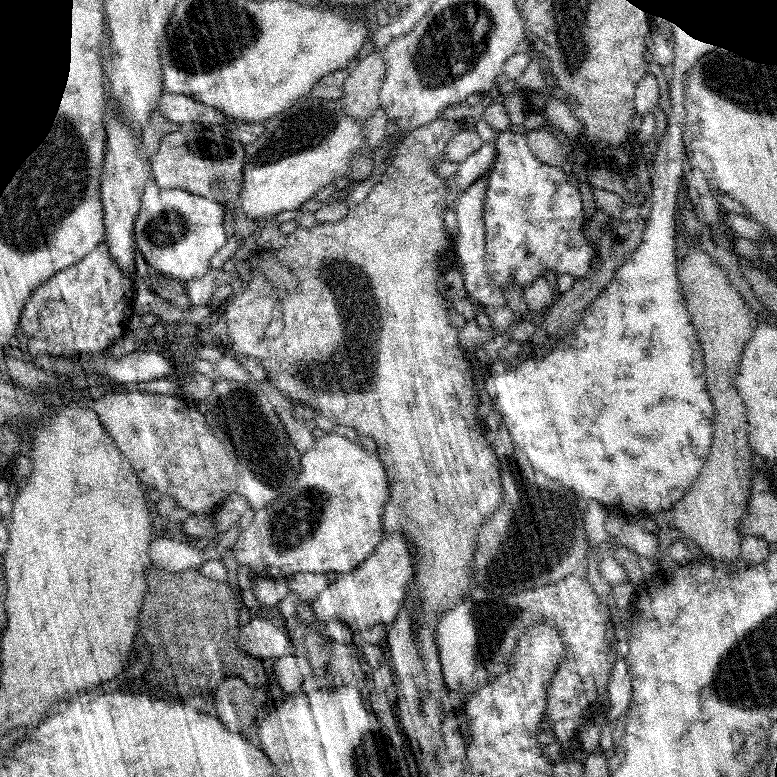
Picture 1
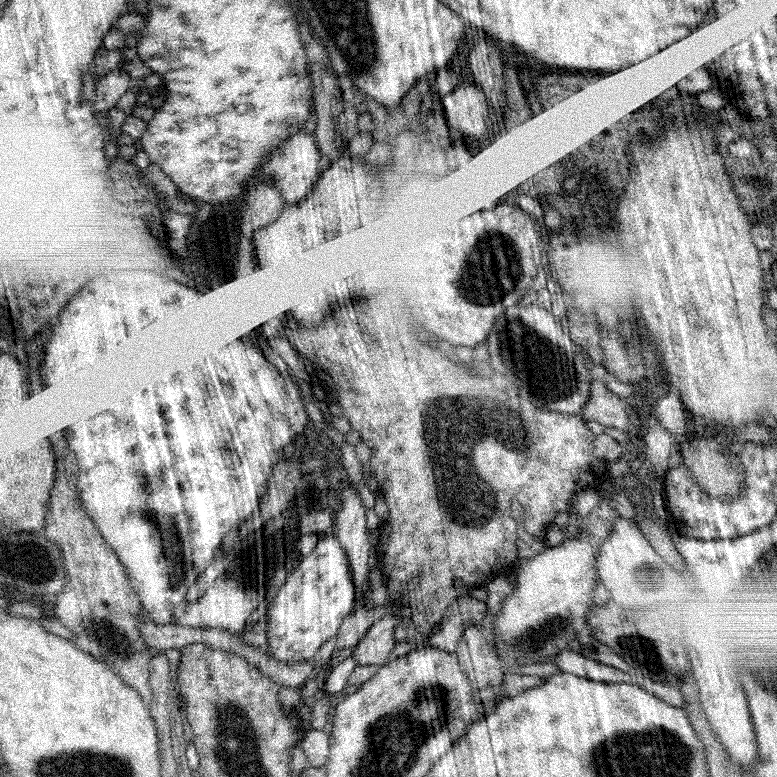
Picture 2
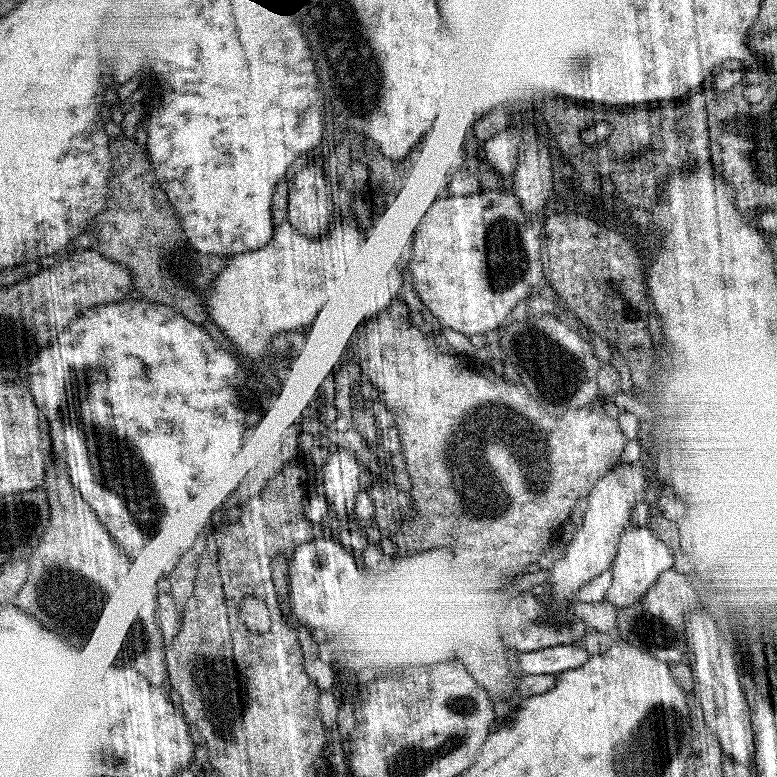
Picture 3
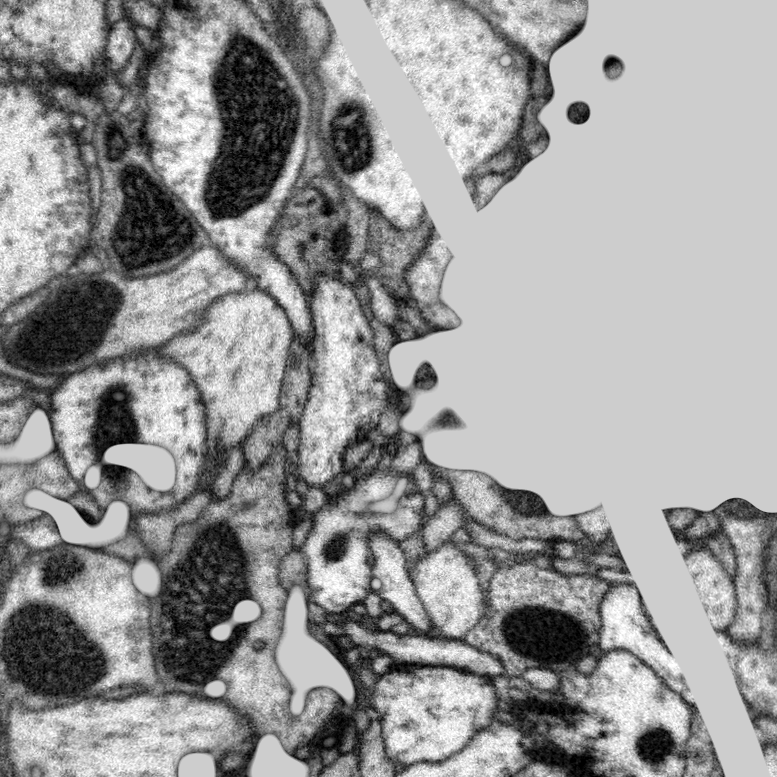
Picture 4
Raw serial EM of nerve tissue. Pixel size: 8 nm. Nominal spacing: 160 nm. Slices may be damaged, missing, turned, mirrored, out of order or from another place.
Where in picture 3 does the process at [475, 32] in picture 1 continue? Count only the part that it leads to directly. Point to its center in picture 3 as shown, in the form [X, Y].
[419, 727]

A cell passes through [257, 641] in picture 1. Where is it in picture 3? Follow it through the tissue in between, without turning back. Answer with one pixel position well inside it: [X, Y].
[504, 151]

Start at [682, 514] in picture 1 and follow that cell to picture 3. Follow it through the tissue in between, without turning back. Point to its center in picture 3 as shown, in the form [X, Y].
[80, 585]

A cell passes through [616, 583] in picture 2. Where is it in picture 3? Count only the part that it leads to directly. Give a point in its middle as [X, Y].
[641, 560]

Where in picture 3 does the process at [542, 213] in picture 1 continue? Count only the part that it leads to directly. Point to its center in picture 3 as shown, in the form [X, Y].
[327, 587]

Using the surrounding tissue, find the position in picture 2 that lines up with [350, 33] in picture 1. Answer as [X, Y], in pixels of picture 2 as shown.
[487, 739]

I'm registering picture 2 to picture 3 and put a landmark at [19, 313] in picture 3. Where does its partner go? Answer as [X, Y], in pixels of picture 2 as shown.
[24, 293]

